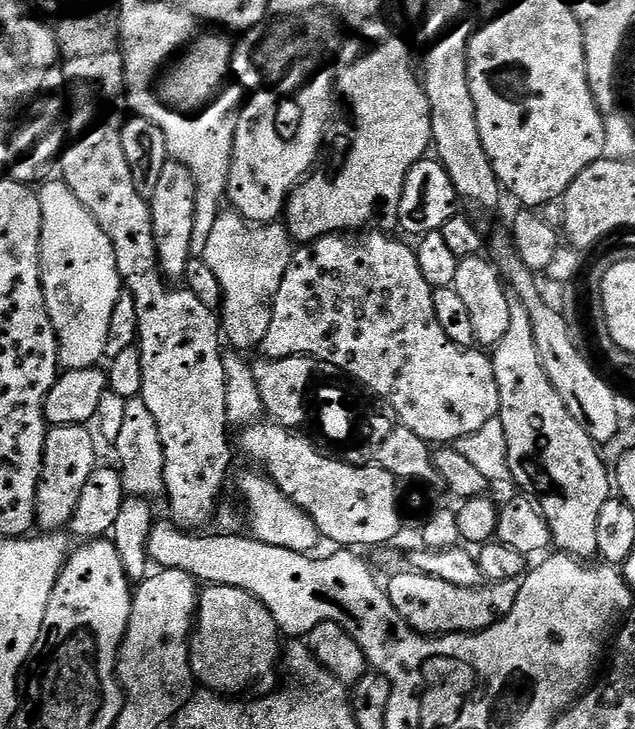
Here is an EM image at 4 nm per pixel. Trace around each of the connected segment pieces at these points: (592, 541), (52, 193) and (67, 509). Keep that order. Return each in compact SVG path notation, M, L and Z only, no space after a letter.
M513 302L510 306L510 326L506 329L502 342L498 342L496 347L491 349L490 355L494 366L494 378L498 378L498 418L502 422L502 430L506 430L511 483L517 484L520 487L517 489L536 505L541 518L549 528L551 543L555 547L560 547L557 549L561 553L585 562L591 561L598 553L598 514L613 495L614 484L613 481L612 484L608 481L608 468L600 457L601 449L590 438L590 434L578 426L573 415L566 410L558 391L551 386L538 356L531 318L519 302Z
M48 178L39 185L38 195L42 206L42 238L40 239L40 277L46 298L46 310L56 331L60 347L60 362L65 369L97 367L105 359L106 334L110 334L110 314L114 314L114 302L118 302L122 291L118 266L114 258L114 246L102 228L94 221L90 210L78 202L74 190L66 186L63 179Z
M88 426L49 427L42 458L42 474L36 491L35 527L41 533L56 534L61 531L59 528L67 529L72 523L72 516L82 498L82 489L86 487L90 474L94 474L98 467L92 430Z

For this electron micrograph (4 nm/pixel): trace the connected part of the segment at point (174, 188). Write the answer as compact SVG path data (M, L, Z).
M175 162L167 163L158 178L158 187L150 198L150 207L154 226L154 246L158 250L160 270L169 281L179 281L186 266L194 259L190 250L190 238L194 238L196 179L191 170Z

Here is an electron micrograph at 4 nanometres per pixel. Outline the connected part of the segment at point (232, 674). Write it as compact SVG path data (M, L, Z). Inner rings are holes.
M207 585L199 593L198 607L194 617L194 627L188 646L188 661L193 677L205 684L212 694L223 694L229 698L245 695L244 688L253 688L253 693L260 694L271 689L276 680L276 663L282 660L282 633L270 610L254 594L238 590L234 586Z

